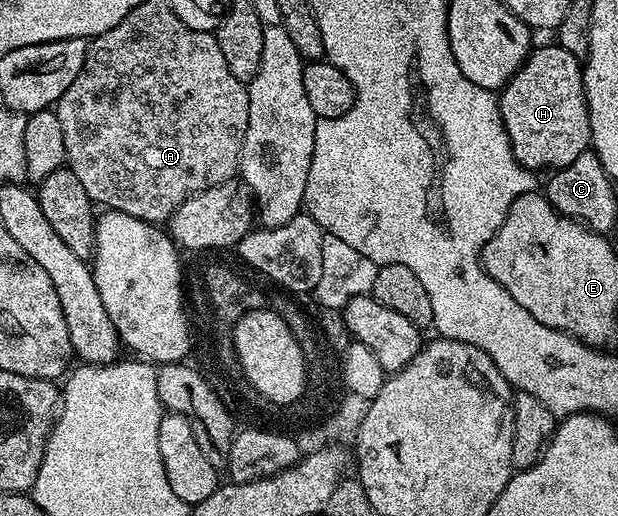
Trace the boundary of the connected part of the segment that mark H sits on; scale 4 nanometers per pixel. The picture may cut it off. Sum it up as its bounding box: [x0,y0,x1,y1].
[498,45,592,172]

